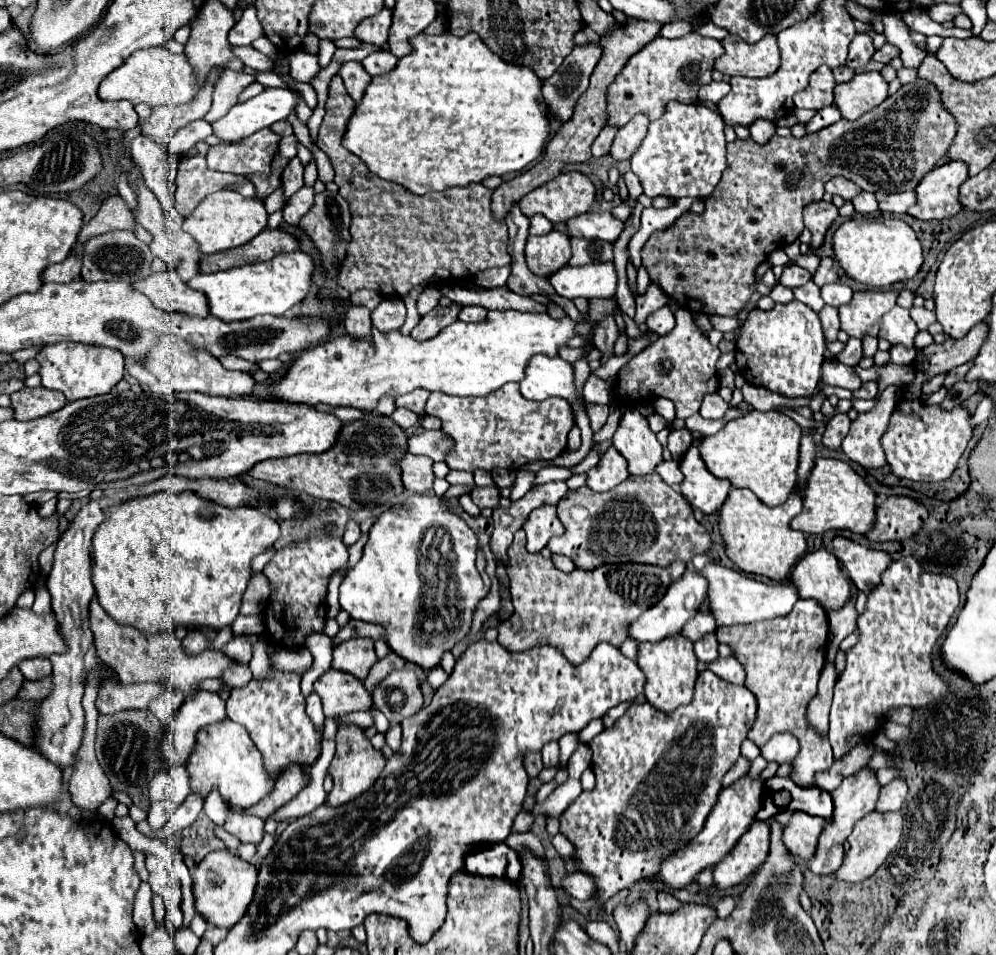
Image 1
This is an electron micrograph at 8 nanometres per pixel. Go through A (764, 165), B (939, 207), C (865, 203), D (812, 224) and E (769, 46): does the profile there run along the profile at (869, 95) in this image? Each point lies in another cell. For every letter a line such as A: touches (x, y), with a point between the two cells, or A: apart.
A: touches (865, 113)
B: apart
C: apart
D: apart
E: apart

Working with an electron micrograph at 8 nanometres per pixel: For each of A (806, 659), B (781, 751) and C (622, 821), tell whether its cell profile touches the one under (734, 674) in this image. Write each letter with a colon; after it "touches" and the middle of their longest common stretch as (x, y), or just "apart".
A: touches (743, 668)
B: apart
C: touches (723, 678)

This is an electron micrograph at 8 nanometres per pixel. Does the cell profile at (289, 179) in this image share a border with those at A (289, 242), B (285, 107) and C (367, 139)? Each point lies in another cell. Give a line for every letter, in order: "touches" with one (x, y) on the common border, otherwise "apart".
A: apart
B: apart
C: apart

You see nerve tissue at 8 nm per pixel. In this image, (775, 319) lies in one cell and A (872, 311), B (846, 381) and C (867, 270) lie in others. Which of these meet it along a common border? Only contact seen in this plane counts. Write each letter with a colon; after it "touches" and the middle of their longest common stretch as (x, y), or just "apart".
A: apart
B: touches (821, 368)
C: apart

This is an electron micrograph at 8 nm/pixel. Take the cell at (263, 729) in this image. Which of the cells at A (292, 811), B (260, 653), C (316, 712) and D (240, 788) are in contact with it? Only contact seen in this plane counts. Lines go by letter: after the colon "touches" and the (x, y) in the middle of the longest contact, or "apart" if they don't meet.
A: touches (319, 753)
B: touches (264, 678)
C: touches (310, 719)
D: touches (255, 745)

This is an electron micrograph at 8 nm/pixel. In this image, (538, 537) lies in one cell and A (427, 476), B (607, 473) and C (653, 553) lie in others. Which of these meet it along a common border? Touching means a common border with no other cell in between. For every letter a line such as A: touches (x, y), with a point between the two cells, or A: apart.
A: apart
B: apart
C: touches (562, 526)

